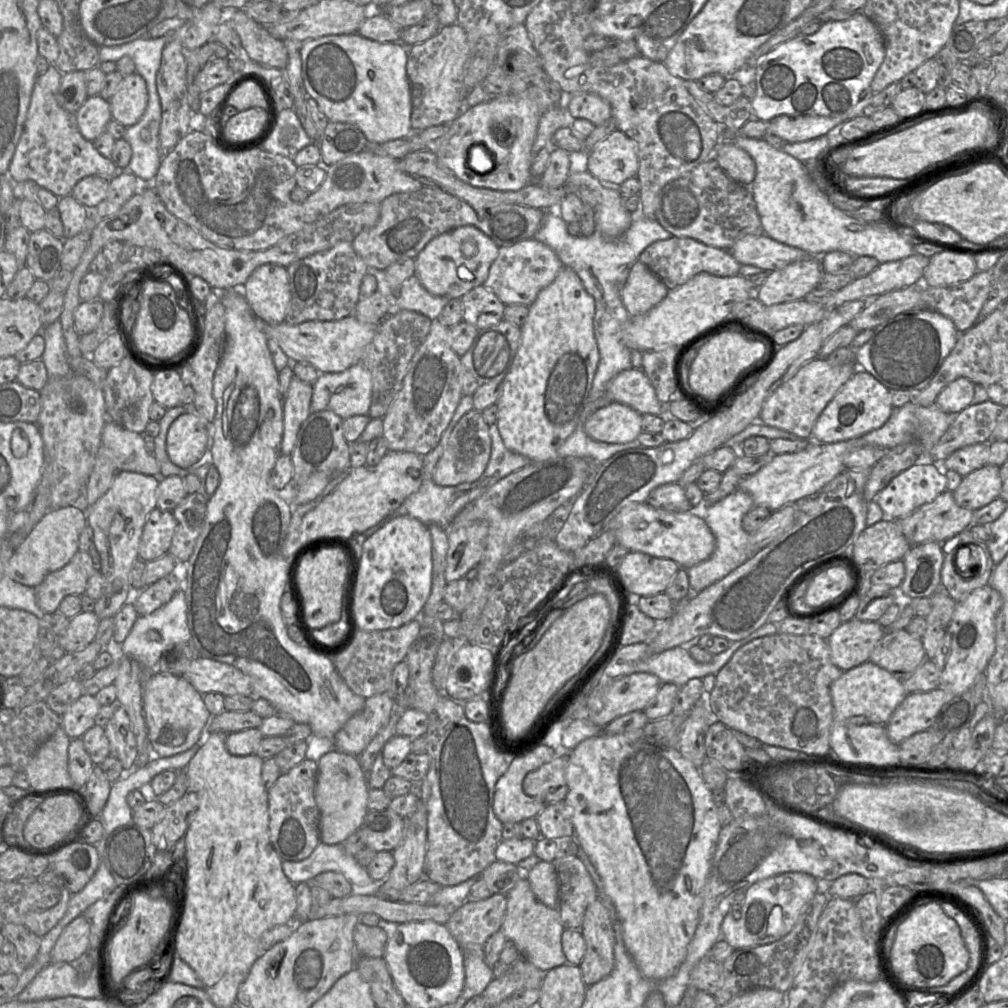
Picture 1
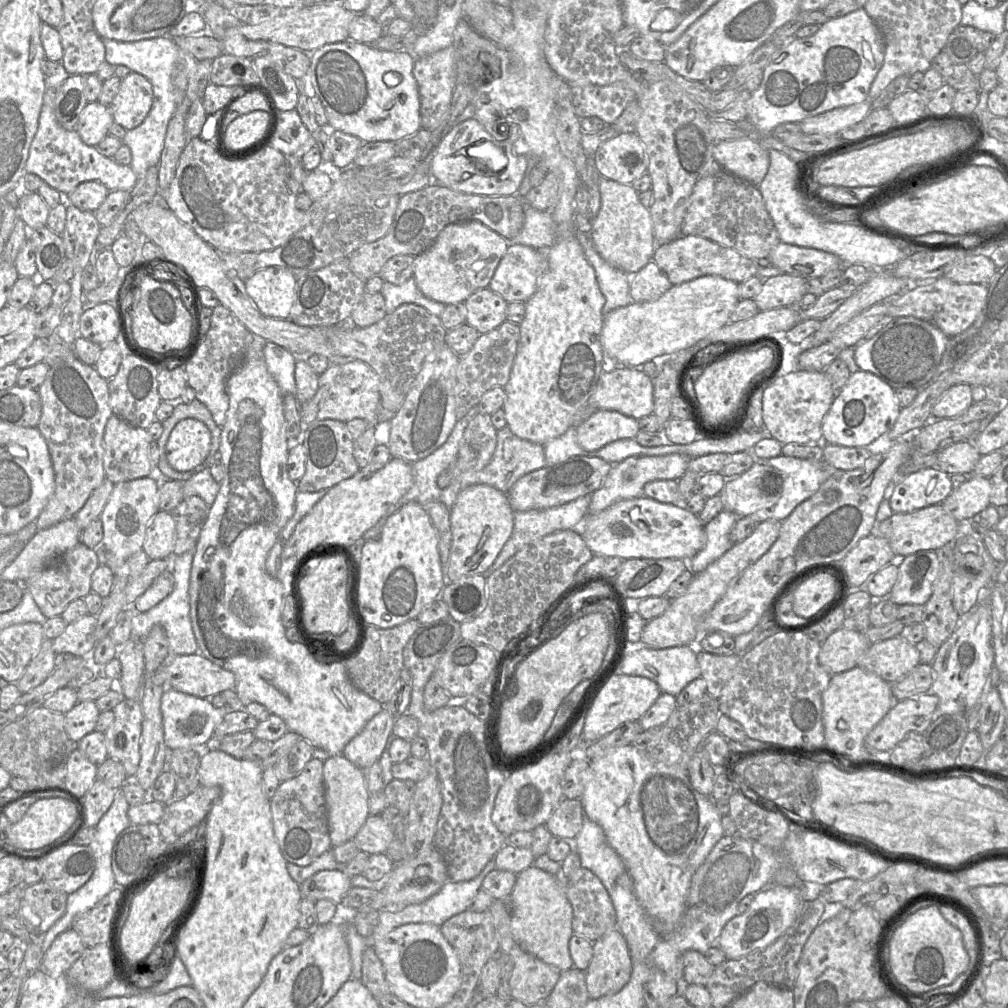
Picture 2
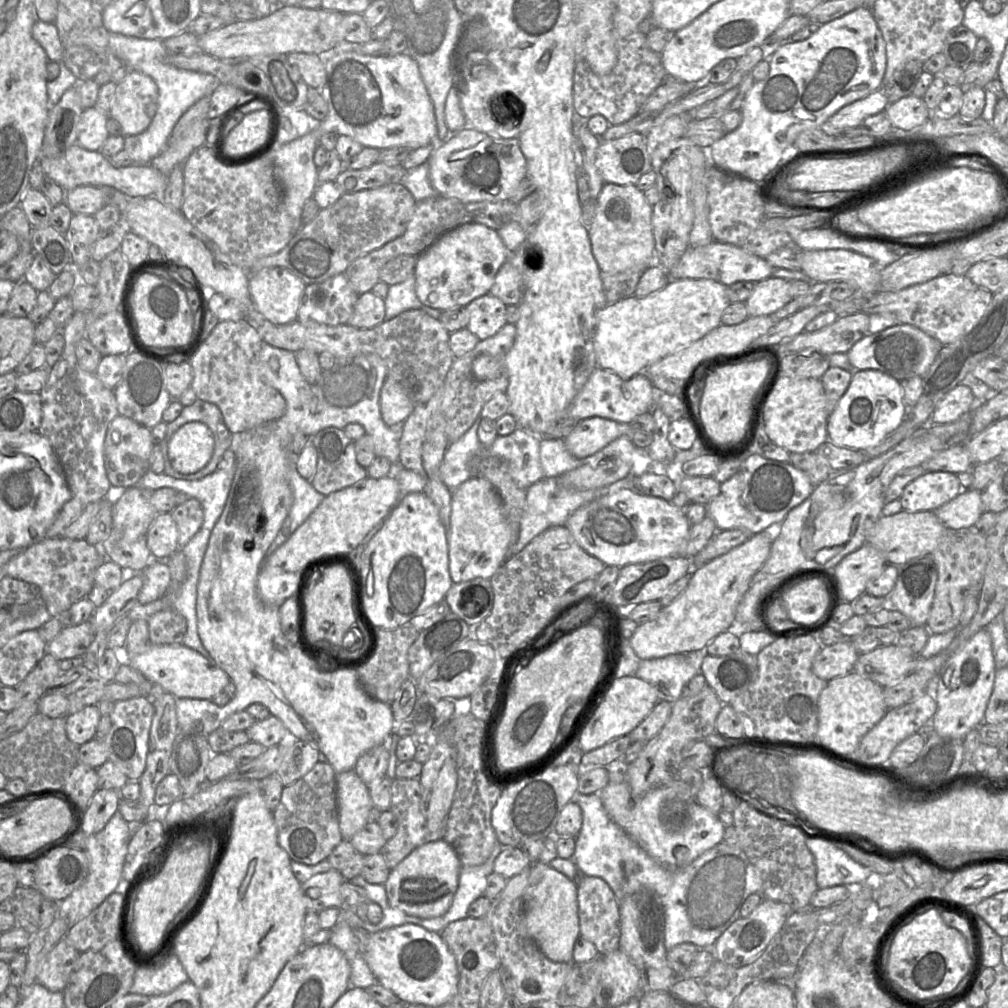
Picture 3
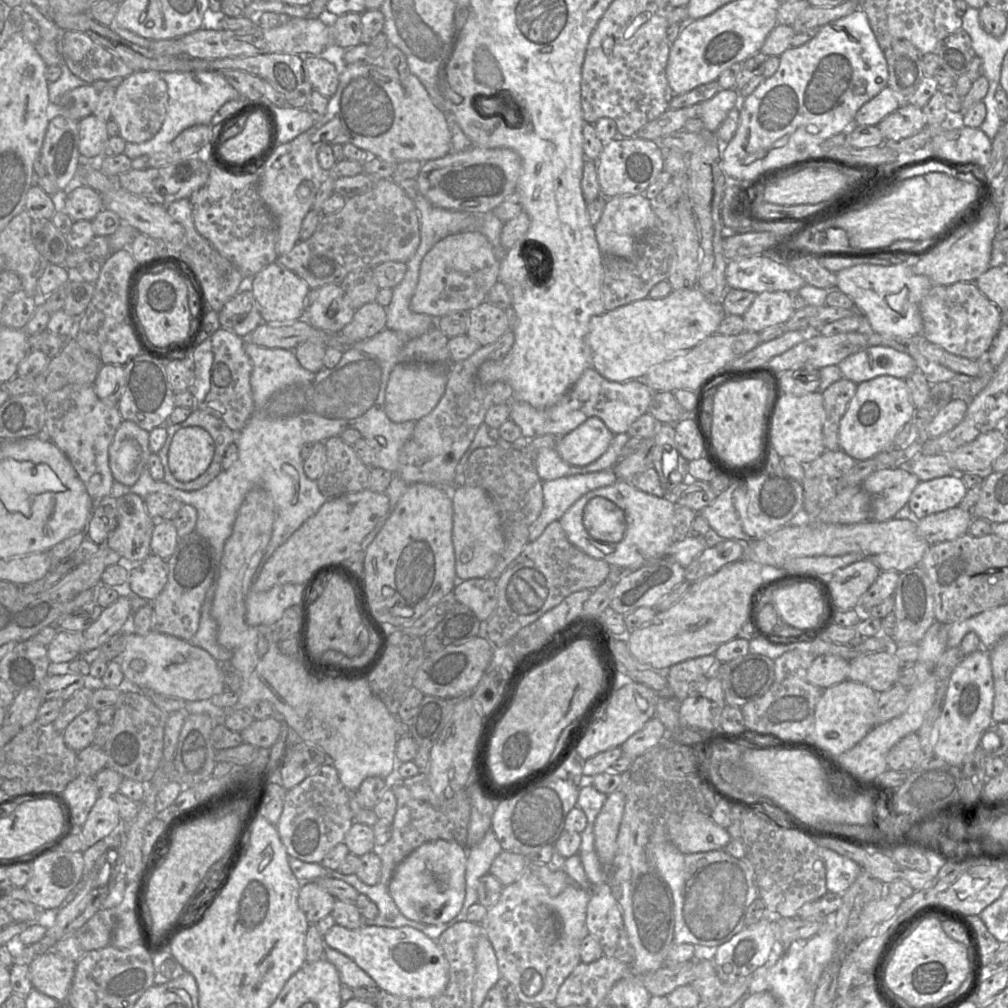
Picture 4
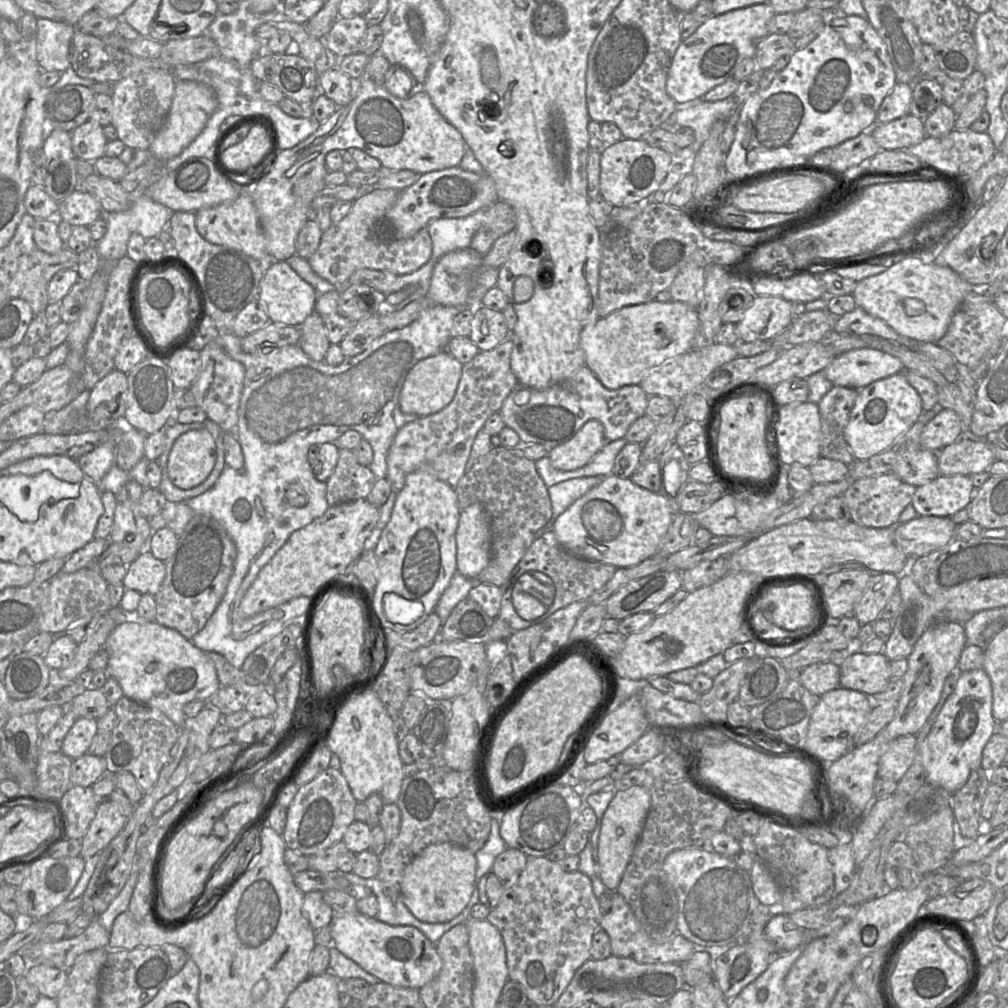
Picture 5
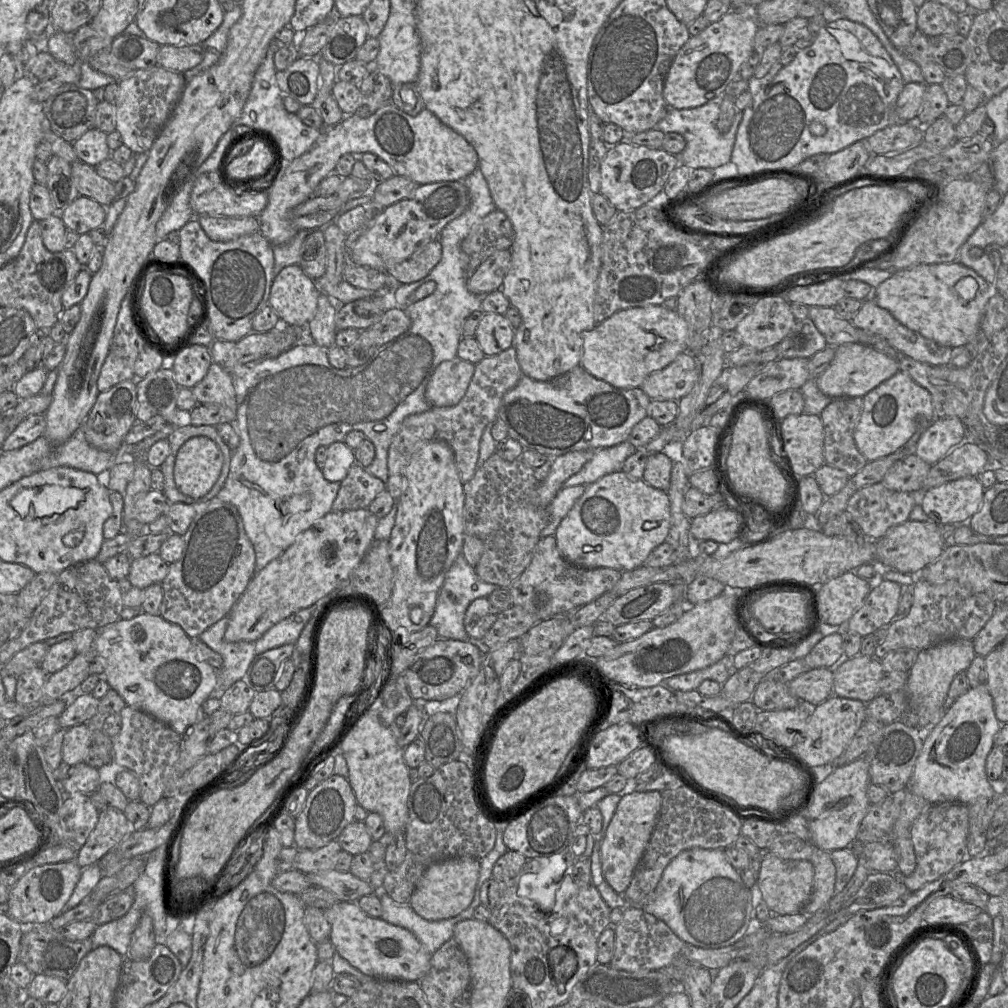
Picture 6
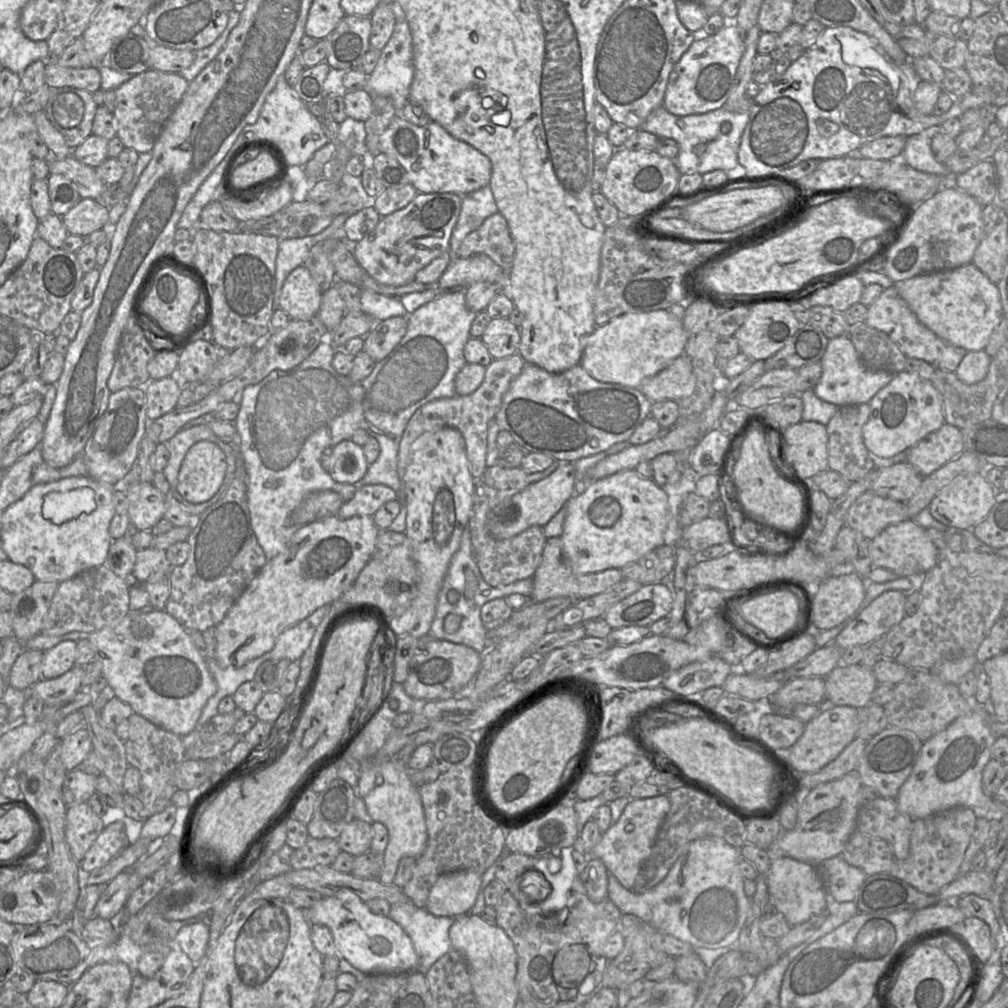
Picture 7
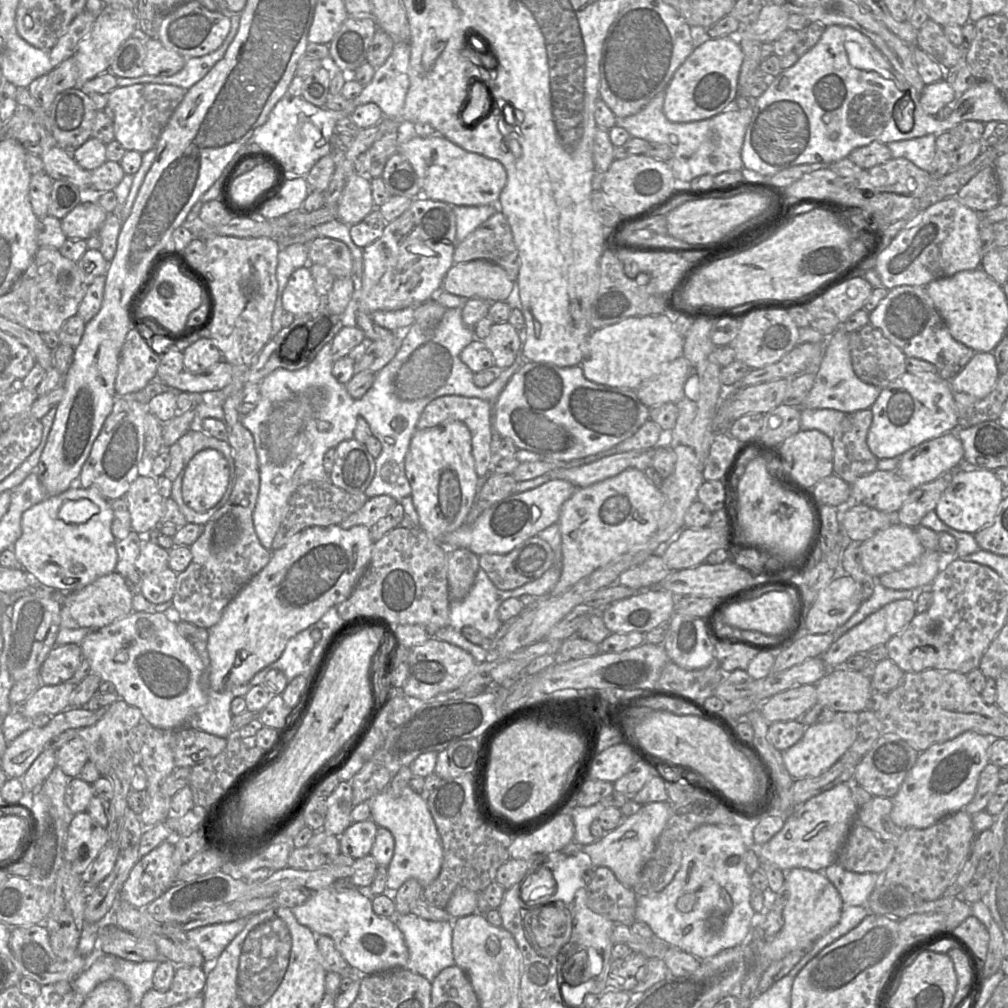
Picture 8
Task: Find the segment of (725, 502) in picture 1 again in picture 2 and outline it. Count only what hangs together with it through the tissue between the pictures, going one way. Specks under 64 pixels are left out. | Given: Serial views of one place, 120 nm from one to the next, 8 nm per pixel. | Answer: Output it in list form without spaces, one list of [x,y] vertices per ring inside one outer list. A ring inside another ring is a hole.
[[[723,509],[715,518],[704,526],[706,542],[703,548],[691,559],[682,559],[688,561],[688,567],[695,574],[699,574],[707,568],[712,562],[721,557],[729,550],[734,543],[730,539],[730,532],[738,520],[739,516],[731,511]]]

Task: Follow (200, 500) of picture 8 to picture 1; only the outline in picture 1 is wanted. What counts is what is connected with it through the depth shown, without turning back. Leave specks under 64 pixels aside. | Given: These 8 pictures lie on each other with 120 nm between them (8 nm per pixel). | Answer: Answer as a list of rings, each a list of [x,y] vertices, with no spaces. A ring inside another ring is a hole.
[[[183,414],[168,430],[166,452],[174,465],[187,469],[201,460],[207,444],[208,432],[201,419]]]

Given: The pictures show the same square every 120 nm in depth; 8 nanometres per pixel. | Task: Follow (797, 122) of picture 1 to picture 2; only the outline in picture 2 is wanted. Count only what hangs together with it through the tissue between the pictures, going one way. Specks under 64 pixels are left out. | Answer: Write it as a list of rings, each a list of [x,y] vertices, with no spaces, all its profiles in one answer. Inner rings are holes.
[[[867,99],[808,117],[798,124],[803,134],[838,134],[852,124],[863,122],[870,111],[871,100]]]

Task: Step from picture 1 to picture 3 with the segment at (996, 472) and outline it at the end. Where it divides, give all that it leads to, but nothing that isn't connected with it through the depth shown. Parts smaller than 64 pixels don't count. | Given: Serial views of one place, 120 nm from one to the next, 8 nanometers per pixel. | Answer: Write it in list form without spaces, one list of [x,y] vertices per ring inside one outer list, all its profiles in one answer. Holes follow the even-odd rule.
[[[962,488],[955,498],[934,513],[948,530],[955,530],[972,527],[984,511],[982,491]]]

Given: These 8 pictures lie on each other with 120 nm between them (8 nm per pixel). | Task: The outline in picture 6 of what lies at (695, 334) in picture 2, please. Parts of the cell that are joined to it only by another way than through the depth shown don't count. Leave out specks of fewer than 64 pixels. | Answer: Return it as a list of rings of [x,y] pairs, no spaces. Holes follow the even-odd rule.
[[[649,305],[615,312],[596,324],[584,336],[581,366],[597,379],[616,388],[638,388],[652,373],[670,365],[678,355],[687,352],[687,324],[676,312],[663,305]]]

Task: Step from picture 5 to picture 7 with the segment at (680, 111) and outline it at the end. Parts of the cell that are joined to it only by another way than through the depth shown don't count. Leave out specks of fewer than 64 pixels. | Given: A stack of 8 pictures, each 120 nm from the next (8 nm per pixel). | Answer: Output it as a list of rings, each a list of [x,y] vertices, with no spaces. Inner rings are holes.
[[[660,106],[649,115],[640,129],[658,138],[674,139],[679,144],[679,152],[674,160],[681,174],[704,174],[713,170],[730,170],[739,164],[737,153],[749,118],[749,111],[731,112],[725,107],[703,114],[677,116]],[[724,122],[732,125],[728,133],[721,131]]]

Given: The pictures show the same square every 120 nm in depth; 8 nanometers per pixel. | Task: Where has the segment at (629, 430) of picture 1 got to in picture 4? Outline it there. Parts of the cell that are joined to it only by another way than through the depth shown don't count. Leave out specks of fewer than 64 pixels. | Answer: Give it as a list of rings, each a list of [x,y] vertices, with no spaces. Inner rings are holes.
[[[590,417],[560,437],[555,449],[566,463],[572,466],[586,466],[608,449],[613,436],[599,418]]]

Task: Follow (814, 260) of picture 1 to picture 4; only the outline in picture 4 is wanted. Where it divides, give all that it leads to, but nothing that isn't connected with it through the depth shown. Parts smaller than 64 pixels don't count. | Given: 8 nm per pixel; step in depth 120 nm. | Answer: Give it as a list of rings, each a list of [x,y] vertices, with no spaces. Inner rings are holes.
[[[785,291],[761,292],[743,314],[744,329],[759,333],[763,329],[787,321],[794,310]]]

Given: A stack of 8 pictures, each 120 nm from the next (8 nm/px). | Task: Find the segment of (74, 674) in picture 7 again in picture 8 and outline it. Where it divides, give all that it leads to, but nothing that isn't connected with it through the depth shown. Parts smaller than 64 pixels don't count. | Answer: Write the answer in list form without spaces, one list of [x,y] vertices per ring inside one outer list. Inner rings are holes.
[[[71,681],[57,684],[42,684],[22,705],[21,712],[27,718],[45,713],[56,715],[69,707],[75,684]]]

